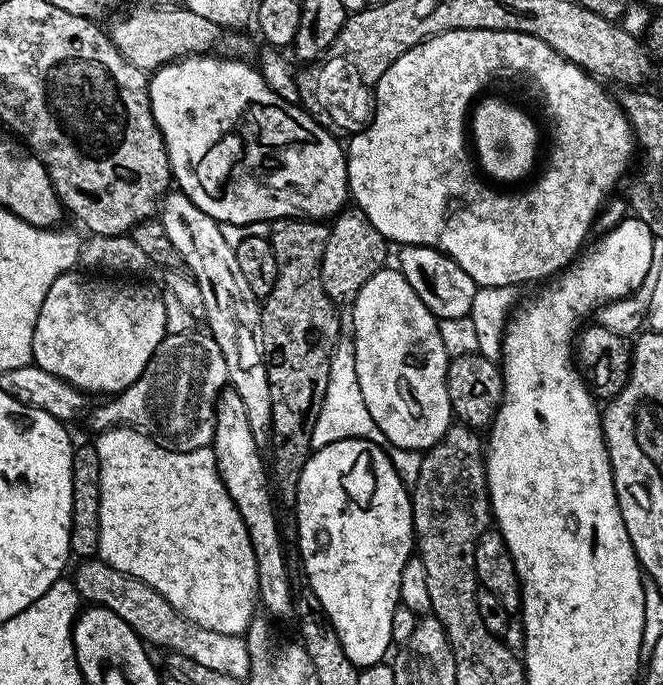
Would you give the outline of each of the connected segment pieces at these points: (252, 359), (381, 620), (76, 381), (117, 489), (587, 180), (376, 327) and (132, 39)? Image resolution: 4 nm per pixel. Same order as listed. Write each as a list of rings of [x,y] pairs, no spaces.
[[[170,190],[165,193],[158,208],[158,219],[177,248],[181,263],[202,293],[207,331],[218,343],[225,359],[231,389],[242,399],[256,447],[265,449],[271,443],[273,402],[270,400],[267,357],[261,342],[261,301],[239,269],[236,249],[221,235],[220,222],[194,205],[184,192]]]
[[[339,440],[325,448],[315,449],[309,455],[306,466],[298,478],[296,491],[296,536],[300,539],[300,560],[304,563],[304,576],[308,579],[307,587],[322,602],[322,610],[328,616],[328,621],[334,626],[338,634],[338,642],[342,642],[342,650],[346,650],[346,658],[356,665],[357,669],[369,668],[381,663],[393,647],[390,622],[393,621],[394,610],[400,603],[400,583],[402,582],[402,566],[414,555],[414,541],[416,535],[412,529],[412,498],[409,485],[400,476],[400,469],[386,453],[380,449],[381,445],[375,440]]]
[[[79,271],[61,272],[54,278],[54,286],[50,286],[38,310],[32,359],[42,370],[50,370],[50,374],[70,382],[85,394],[123,392],[140,377],[142,370],[146,370],[146,362],[150,362],[154,350],[158,350],[158,346],[164,341],[167,326],[165,297],[159,287],[156,289],[148,284],[119,284],[116,281],[119,279],[116,278],[97,278]]]
[[[108,428],[95,437],[96,453],[100,463],[100,551],[99,559],[121,571],[132,575],[147,586],[153,587],[158,594],[170,602],[170,606],[178,614],[208,630],[216,630],[220,634],[230,634],[243,637],[248,631],[253,616],[258,612],[258,570],[254,562],[254,546],[250,546],[250,534],[246,530],[246,522],[242,522],[242,514],[238,514],[238,506],[230,498],[226,486],[216,469],[216,456],[211,447],[199,448],[193,452],[175,452],[173,448],[165,448],[163,444],[150,436],[143,436],[133,428]]]
[[[459,28],[457,32],[443,32],[437,36],[432,36],[429,40],[423,40],[418,46],[406,50],[402,58],[395,60],[382,74],[382,78],[376,83],[374,93],[374,111],[370,117],[370,123],[363,130],[355,133],[352,140],[346,144],[346,159],[348,161],[348,190],[355,207],[374,222],[374,230],[382,234],[385,240],[396,246],[405,244],[428,244],[432,248],[438,248],[445,252],[479,287],[510,287],[528,284],[531,280],[547,281],[564,271],[569,264],[579,257],[586,241],[589,239],[588,231],[592,228],[592,223],[596,220],[596,215],[600,212],[600,207],[604,204],[604,199],[616,188],[616,183],[624,176],[624,171],[628,168],[628,163],[632,160],[632,152],[637,151],[638,145],[632,130],[632,123],[628,121],[628,115],[624,113],[619,103],[607,92],[605,85],[597,77],[579,68],[574,62],[568,60],[568,74],[562,78],[564,94],[544,94],[544,100],[548,100],[548,116],[552,116],[552,132],[556,132],[556,148],[552,148],[552,164],[548,164],[548,172],[544,172],[544,180],[532,188],[532,192],[526,192],[524,197],[514,200],[499,200],[496,192],[488,192],[488,188],[483,189],[484,184],[472,176],[472,168],[468,168],[468,156],[464,156],[464,136],[460,136],[460,120],[468,116],[464,113],[464,104],[468,104],[468,96],[488,80],[488,76],[496,76],[496,72],[508,72],[512,68],[512,73],[520,72],[520,76],[528,76],[532,80],[532,68],[520,60],[520,58],[508,58],[502,62],[488,60],[486,54],[482,52],[482,28]]]
[[[385,266],[379,268],[366,282],[366,286],[362,286],[362,290],[358,290],[356,299],[350,305],[352,311],[352,333],[350,339],[354,346],[354,362],[358,370],[358,386],[362,386],[362,398],[366,398],[366,410],[370,410],[370,418],[374,418],[374,422],[378,426],[381,437],[396,447],[396,450],[407,450],[410,452],[420,452],[427,450],[437,444],[446,434],[446,430],[452,427],[454,417],[452,407],[450,406],[450,398],[446,390],[446,370],[448,369],[449,355],[442,344],[442,337],[439,334],[440,321],[426,306],[426,302],[422,302],[422,298],[418,298],[418,294],[414,294],[414,286],[410,286],[410,282],[406,282],[406,278],[396,266]]]
[[[145,6],[145,8],[136,8],[133,12],[128,12],[113,28],[110,28],[110,35],[114,46],[134,66],[138,66],[146,74],[151,74],[160,68],[163,64],[171,64],[186,56],[202,56],[212,54],[217,51],[216,48],[221,44],[223,55],[229,58],[248,58],[253,55],[252,44],[244,37],[245,33],[240,30],[225,30],[219,28],[210,18],[204,18],[202,14],[194,14],[194,10],[186,7],[178,8],[154,8]]]

